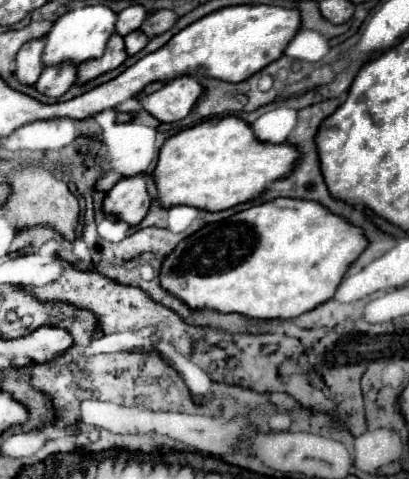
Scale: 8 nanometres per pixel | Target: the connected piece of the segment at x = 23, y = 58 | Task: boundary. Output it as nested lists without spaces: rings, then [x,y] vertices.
[[[34,39],[34,41],[28,41],[18,51],[18,57],[16,57],[16,77],[20,79],[20,83],[34,85],[38,81],[40,73],[44,71],[44,65],[42,65],[44,45],[46,45],[44,39]]]

